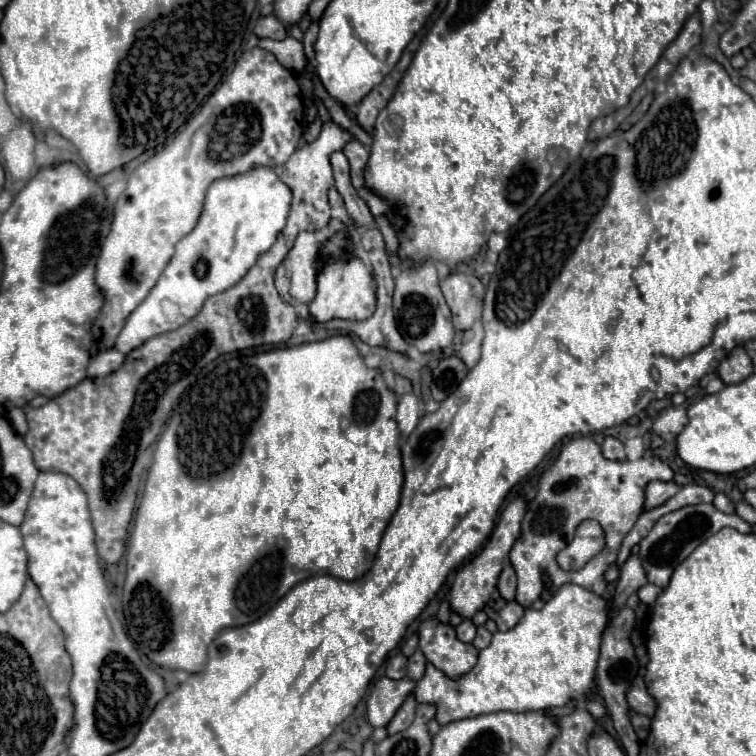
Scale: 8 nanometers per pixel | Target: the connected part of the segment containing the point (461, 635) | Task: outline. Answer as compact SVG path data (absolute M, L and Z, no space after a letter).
M463 620L461 624L455 626L455 634L461 642L473 642L475 638L475 624L471 620Z

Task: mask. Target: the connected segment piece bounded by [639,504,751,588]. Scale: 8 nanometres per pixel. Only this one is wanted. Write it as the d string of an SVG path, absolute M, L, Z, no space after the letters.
M713 504L685 506L681 510L665 514L639 544L639 558L643 562L643 568L647 570L649 582L659 588L665 588L671 580L675 566L679 566L679 562L683 562L701 542L705 542L711 534L719 532L721 528L735 528L741 534L751 532L751 526L745 520L741 520L737 514L723 514Z

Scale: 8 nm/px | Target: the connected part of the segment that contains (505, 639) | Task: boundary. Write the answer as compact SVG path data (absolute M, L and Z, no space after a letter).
M563 584L557 594L541 608L533 610L527 608L523 618L517 622L515 628L507 632L495 632L491 644L479 652L479 660L463 678L451 680L441 670L426 664L425 676L417 682L413 696L417 704L435 704L437 706L437 722L449 724L463 718L473 718L489 712L531 712L531 710L545 710L555 706L565 706L571 700L591 700L599 698L595 686L595 668L601 648L603 632L609 624L609 606L603 596L597 596L591 590L585 590L577 584Z

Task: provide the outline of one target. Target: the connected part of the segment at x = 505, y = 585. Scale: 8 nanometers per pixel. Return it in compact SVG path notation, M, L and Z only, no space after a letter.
M505 562L505 568L499 576L499 582L497 582L497 588L501 592L501 596L505 600L513 600L515 598L515 590L517 590L517 576L515 576L515 570L509 562Z

